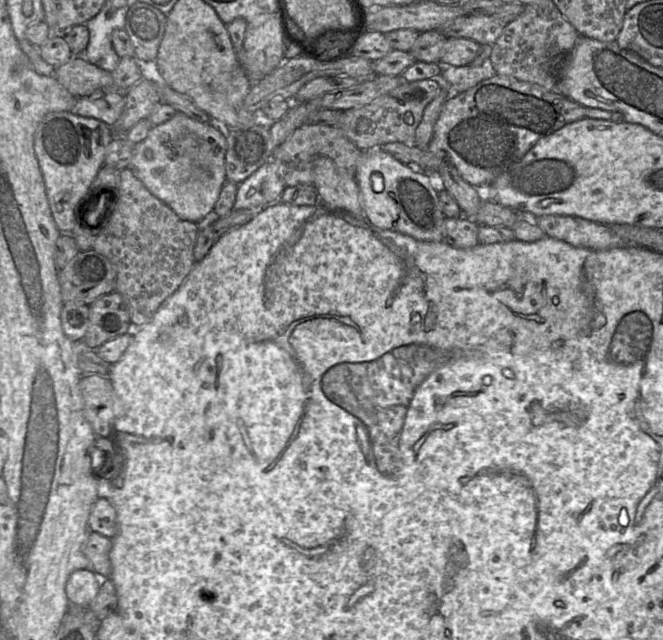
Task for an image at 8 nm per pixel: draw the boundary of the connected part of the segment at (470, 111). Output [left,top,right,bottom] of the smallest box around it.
[426,75,585,187]

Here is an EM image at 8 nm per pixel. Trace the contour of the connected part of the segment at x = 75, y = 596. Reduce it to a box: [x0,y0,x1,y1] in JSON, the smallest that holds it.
[65,569,101,607]

